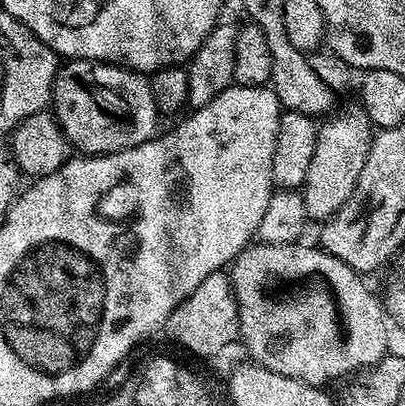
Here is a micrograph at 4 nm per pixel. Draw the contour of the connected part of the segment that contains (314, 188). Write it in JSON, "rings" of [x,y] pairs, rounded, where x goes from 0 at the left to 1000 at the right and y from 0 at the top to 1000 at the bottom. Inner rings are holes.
{"rings":[[[877,268],[849,271],[840,283],[832,278],[788,303],[775,384],[765,392],[765,414],[756,421],[746,461],[763,539],[807,542],[825,534],[835,512],[864,493],[884,453],[884,433],[894,433],[894,404],[904,404],[904,384],[919,362],[923,313],[896,268]]]}

